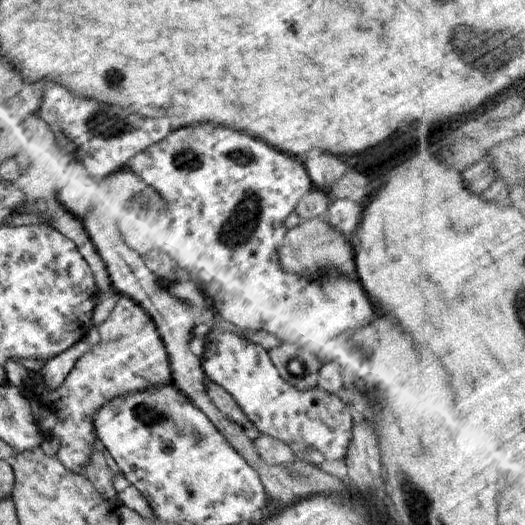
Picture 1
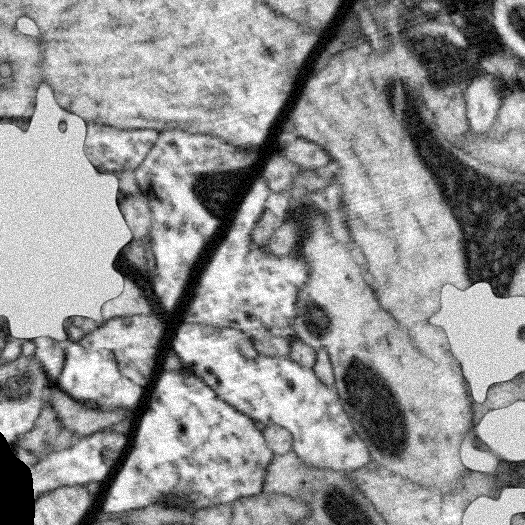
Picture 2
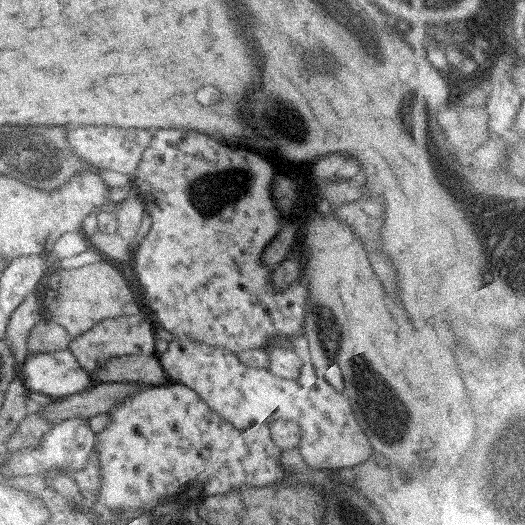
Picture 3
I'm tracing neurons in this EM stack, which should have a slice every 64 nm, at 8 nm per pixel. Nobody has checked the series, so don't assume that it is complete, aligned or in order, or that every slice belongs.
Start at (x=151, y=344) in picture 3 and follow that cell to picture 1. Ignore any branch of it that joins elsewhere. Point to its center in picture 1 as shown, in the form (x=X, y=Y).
(x=128, y=355)

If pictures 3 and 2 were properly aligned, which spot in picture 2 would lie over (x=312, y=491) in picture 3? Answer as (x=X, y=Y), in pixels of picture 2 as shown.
(x=309, y=495)

